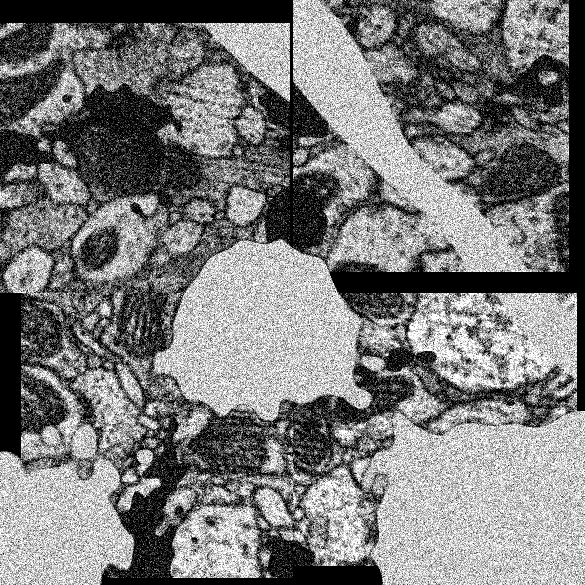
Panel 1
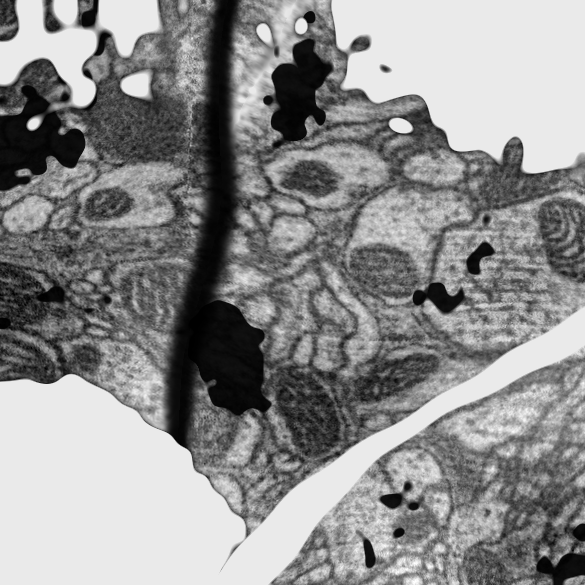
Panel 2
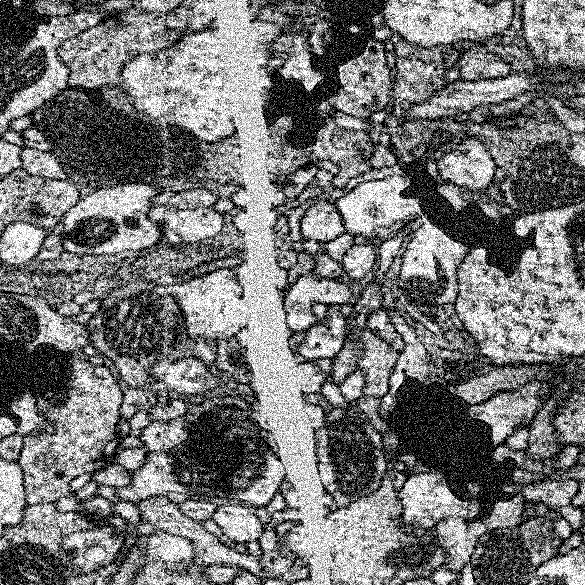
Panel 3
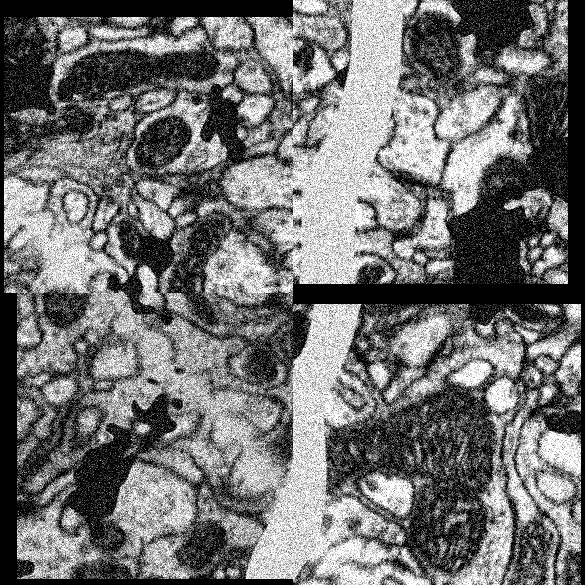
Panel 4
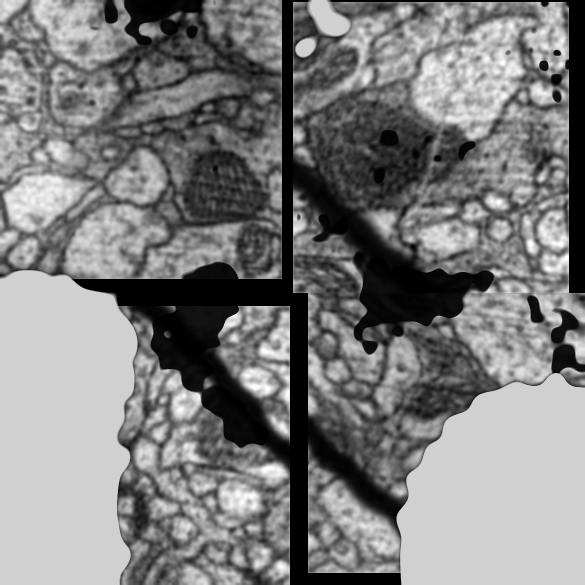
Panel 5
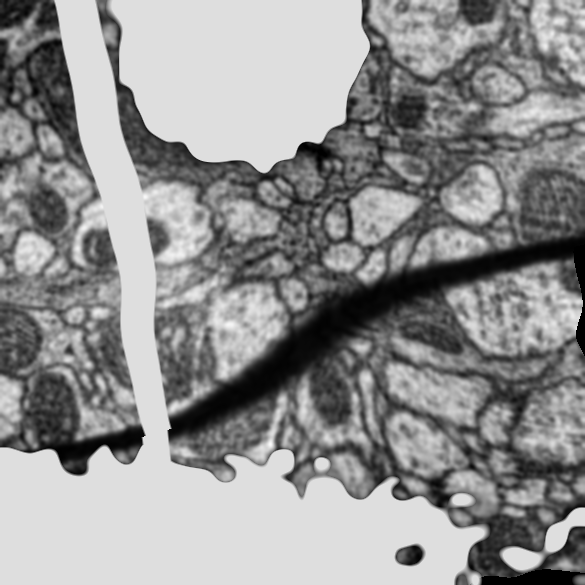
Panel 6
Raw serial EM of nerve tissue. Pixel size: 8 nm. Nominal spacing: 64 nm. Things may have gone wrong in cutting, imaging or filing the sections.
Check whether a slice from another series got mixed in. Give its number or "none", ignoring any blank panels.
4

